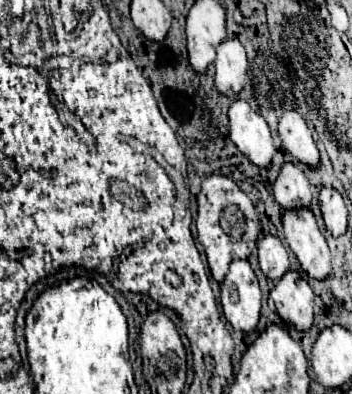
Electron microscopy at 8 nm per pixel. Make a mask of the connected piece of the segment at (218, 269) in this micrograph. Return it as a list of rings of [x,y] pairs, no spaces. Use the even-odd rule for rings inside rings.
[[[211,174],[203,180],[201,184],[201,192],[199,192],[199,216],[197,216],[197,236],[199,242],[205,248],[207,254],[207,262],[211,268],[211,274],[217,282],[223,282],[229,262],[235,258],[249,258],[251,250],[255,248],[257,236],[259,236],[259,220],[255,216],[255,208],[253,202],[249,200],[249,196],[237,186],[237,182],[233,182],[227,176],[217,176]],[[225,226],[237,228],[237,232],[229,232]]]

